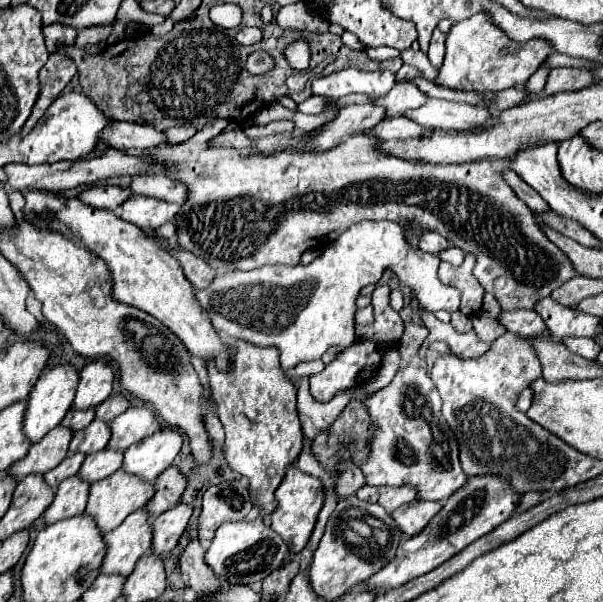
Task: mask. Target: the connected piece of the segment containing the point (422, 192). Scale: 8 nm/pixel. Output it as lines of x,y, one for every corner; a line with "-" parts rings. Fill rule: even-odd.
214,120
212,124
206,124
204,130
196,132
192,138
174,144
174,146
158,146
156,150
148,150
150,158
160,158
160,162
164,162
164,166
168,166
166,176
178,182
184,182
184,186
188,186
188,198
186,202
180,206
180,214
176,214
174,224
178,230
178,246
196,254
200,252
200,258
204,258
210,268
214,270
222,270
222,272
232,272
232,270
254,270
266,264
288,264
288,266
296,266
300,264
300,256
304,250
308,248
320,248
322,246
322,238
324,244
328,244
328,238
338,236
338,232
342,234
350,224
356,224
360,220
392,220
392,222
412,222
412,228
420,228
424,230
432,230
442,234
444,238
448,238
454,246
472,252
478,256
476,268
474,268
474,276
478,278
478,282
496,296
496,300
500,302
500,306
504,310
534,310
536,302
540,302
542,298
550,296
556,288
560,288
562,284
566,284
570,278
578,276
576,268
572,266
572,262
568,262
568,256
562,254
560,248
556,248
536,226
534,222
534,214
532,210
520,202
520,198
516,198
516,194
512,194
512,190
508,190
508,182
504,182
504,170
508,170
508,158
492,158
492,160
480,160
480,162
466,162
466,164
430,164
430,162
404,162
402,158
396,156
388,156
384,154
378,144
378,138
372,138
370,134
360,134
360,136
352,136
348,138
344,144
326,150
326,152
278,152
278,154
270,154
270,156
240,156
238,150
230,145
215,145
208,147
208,138
216,136
222,132
222,128
228,124
228,120

